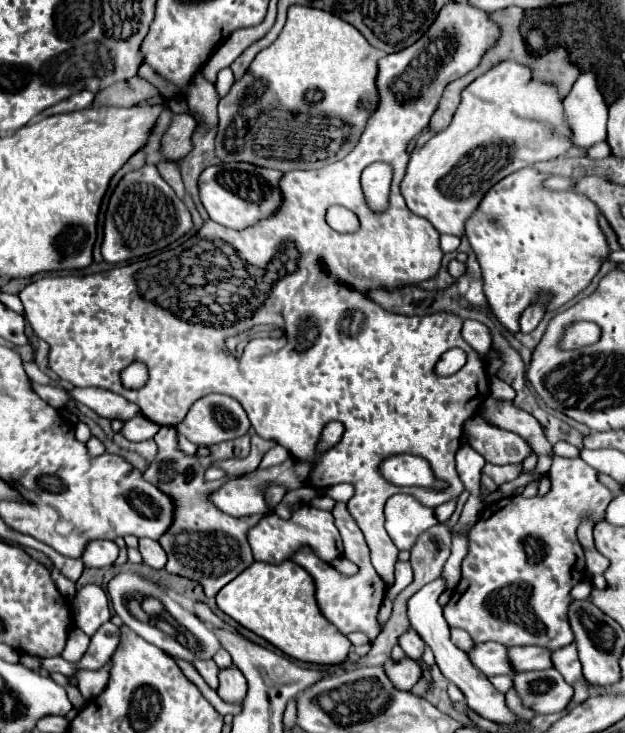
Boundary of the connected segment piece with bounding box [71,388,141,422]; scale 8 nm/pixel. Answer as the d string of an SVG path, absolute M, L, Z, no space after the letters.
M73 388L71 398L89 406L93 412L97 412L99 416L109 418L109 420L127 422L141 414L139 406L131 404L123 396L119 396L111 390L105 390L105 388Z

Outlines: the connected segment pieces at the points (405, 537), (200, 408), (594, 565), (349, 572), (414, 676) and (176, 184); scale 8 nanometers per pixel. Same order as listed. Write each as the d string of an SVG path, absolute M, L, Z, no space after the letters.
M393 496L389 498L385 505L385 529L389 532L389 536L400 551L411 550L415 540L433 524L437 524L431 508L425 508L423 504L419 504L415 498L409 496Z
M207 394L203 398L199 398L197 402L193 402L193 406L189 408L183 422L175 424L175 430L197 446L213 446L223 440L233 440L233 438L247 434L249 426L251 426L249 418L247 418L243 406L235 398L225 396L225 394Z
M584 548L585 569L591 575L603 574L609 566L609 560L598 551Z
M343 556L334 559L331 564L344 576L352 576L358 572L358 567Z
M405 656L399 662L387 660L385 662L385 672L397 688L411 690L413 684L421 678L421 664L419 664L419 660L411 660L409 656Z
M159 162L157 164L163 180L177 192L179 198L185 196L185 188L183 188L183 180L181 180L181 168L177 162Z

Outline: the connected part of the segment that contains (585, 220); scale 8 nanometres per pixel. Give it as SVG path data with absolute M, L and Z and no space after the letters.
M523 168L499 180L465 222L465 236L481 264L483 292L501 326L517 334L519 316L545 296L545 310L563 306L597 274L609 250L597 230L597 208L575 192L551 192L539 186L545 176Z

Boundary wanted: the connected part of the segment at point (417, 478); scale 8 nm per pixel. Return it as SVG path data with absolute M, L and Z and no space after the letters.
M413 454L389 456L379 464L379 474L395 486L433 486L433 474L427 460Z

